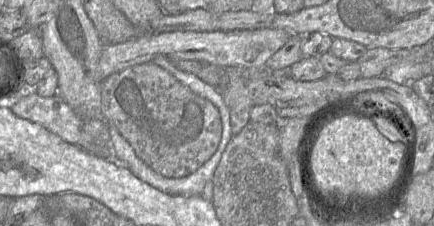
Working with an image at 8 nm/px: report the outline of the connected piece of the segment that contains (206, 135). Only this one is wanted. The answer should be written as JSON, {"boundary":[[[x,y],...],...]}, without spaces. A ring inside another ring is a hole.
{"boundary":[[[152,61],[112,74],[101,83],[101,117],[114,124],[137,156],[157,173],[182,178],[216,152],[222,121],[217,107]]]}

